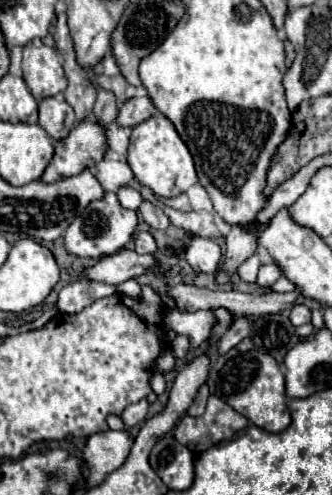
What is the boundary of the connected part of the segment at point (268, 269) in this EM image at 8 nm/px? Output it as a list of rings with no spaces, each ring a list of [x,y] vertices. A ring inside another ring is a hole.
[[[263,263],[259,267],[259,275],[257,275],[257,285],[269,289],[271,283],[277,281],[277,277],[281,275],[281,269],[275,265],[275,263]]]

